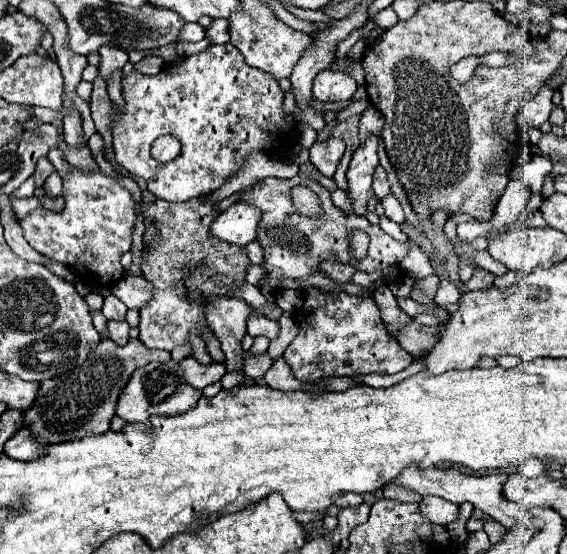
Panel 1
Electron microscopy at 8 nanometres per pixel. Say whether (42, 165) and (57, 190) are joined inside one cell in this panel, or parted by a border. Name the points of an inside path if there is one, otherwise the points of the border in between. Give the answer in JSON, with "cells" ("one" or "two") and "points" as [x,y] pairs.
{"cells":"two","points":[[41,190],[41,188],[44,186],[45,180],[47,180],[47,178],[51,174],[53,174],[53,172],[56,171]]}

